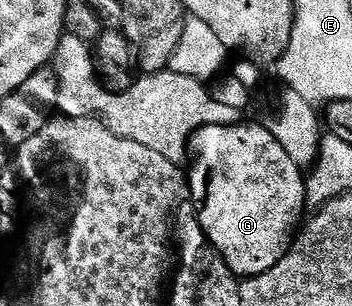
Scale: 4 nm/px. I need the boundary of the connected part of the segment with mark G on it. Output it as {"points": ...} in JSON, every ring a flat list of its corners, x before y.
{"points":[[260,125,210,126,192,134,187,144,186,176,196,205,196,217,208,242,228,264,237,278,257,277,288,253,298,232,298,226,305,220,306,177,297,158,278,143,271,128]]}

